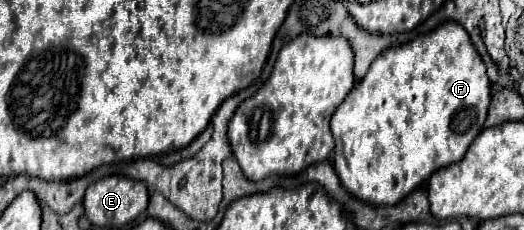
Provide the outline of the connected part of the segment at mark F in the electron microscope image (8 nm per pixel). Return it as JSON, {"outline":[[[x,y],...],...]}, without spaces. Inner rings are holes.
{"outline":[[[448,21],[448,25],[436,29],[432,35],[386,49],[386,53],[370,65],[366,77],[358,81],[330,121],[330,131],[336,141],[334,169],[342,185],[366,203],[396,205],[438,169],[462,161],[488,117],[492,101],[490,89],[482,57],[472,45],[466,29],[454,21]]]}

